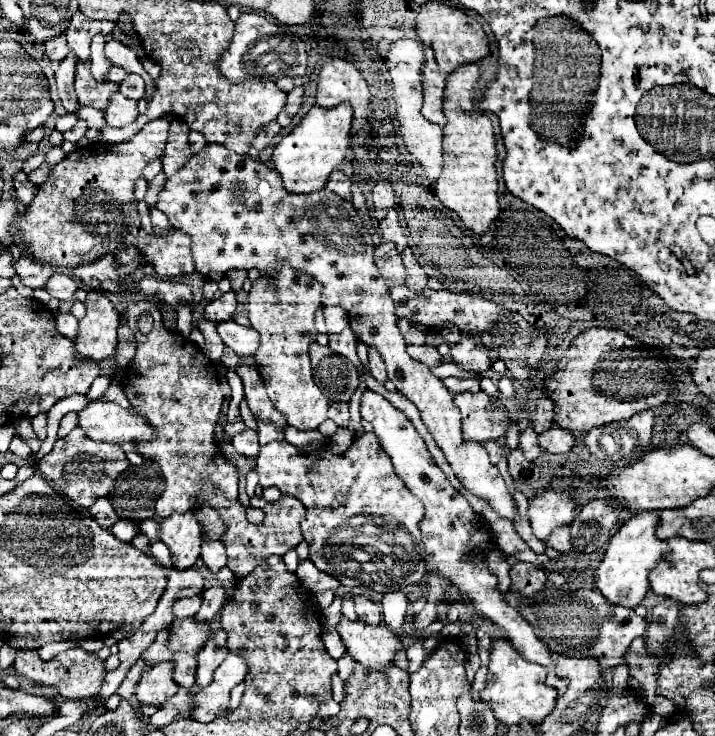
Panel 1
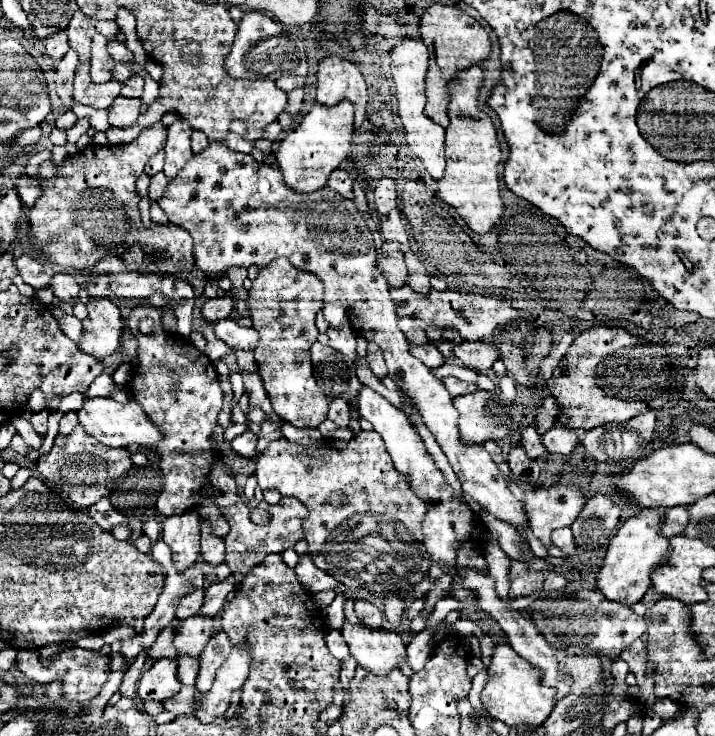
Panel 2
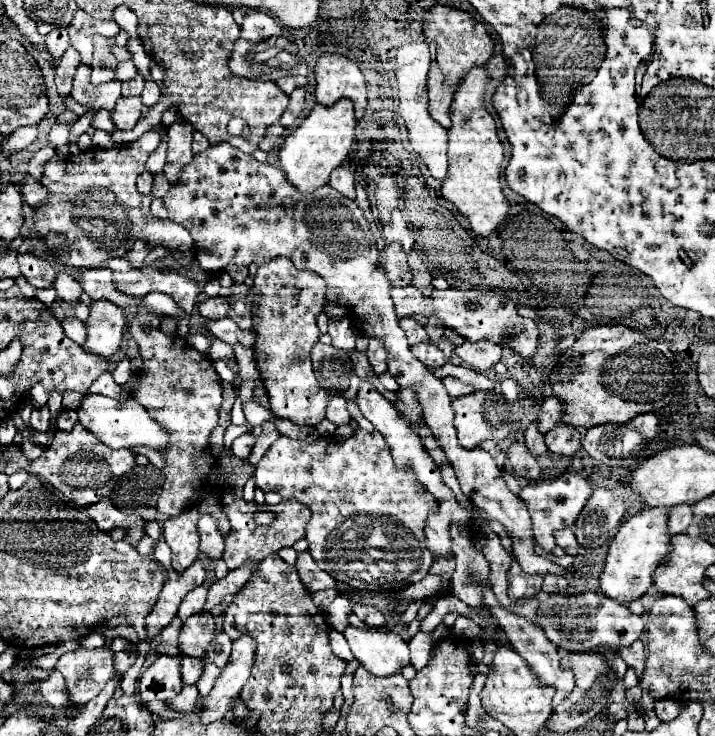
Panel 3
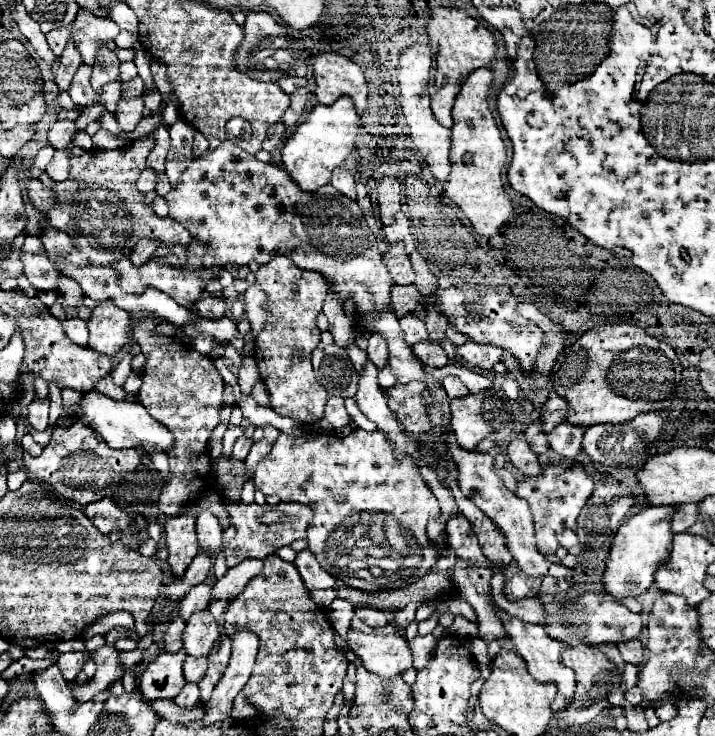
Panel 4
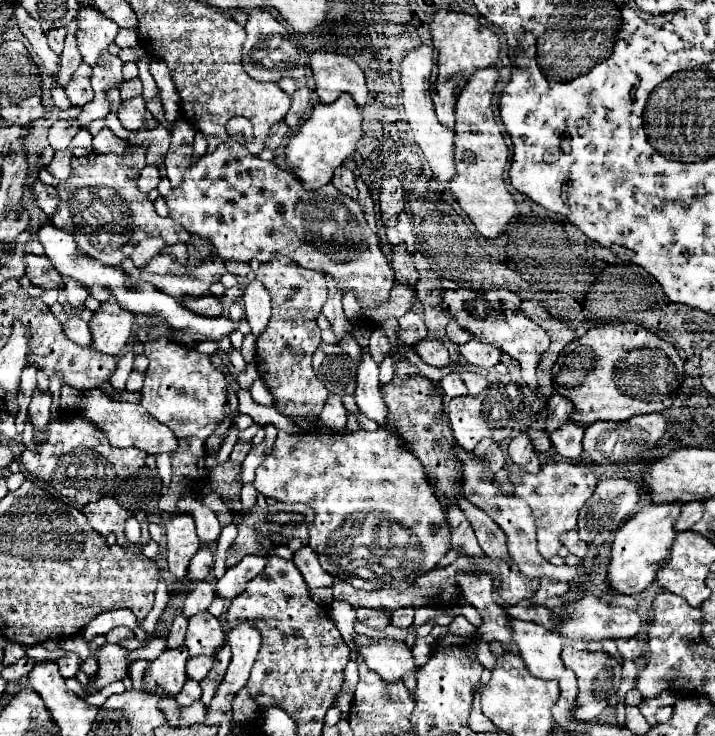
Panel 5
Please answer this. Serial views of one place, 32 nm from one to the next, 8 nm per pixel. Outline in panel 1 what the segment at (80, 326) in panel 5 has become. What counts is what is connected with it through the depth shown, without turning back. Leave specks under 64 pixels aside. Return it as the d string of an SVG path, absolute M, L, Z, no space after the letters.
M72 314L56 316L56 328L62 336L66 336L70 340L76 340L76 336L78 336L78 320Z

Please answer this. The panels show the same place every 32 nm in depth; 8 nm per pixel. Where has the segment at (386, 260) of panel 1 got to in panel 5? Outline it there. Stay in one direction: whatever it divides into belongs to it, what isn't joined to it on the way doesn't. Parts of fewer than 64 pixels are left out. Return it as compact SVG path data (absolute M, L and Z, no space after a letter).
M398 244L394 248L396 256L390 260L394 274L396 274L396 285L411 285L415 286L418 280L418 272L414 267L412 254L406 251L404 244Z

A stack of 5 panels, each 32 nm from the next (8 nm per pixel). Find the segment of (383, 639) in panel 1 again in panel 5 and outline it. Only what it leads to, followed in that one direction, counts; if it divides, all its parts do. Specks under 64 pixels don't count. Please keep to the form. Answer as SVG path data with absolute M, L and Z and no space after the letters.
M356 634L354 642L358 644L358 652L364 656L368 668L378 672L388 682L400 682L406 674L416 670L410 650L400 640L392 640L392 638L374 640Z

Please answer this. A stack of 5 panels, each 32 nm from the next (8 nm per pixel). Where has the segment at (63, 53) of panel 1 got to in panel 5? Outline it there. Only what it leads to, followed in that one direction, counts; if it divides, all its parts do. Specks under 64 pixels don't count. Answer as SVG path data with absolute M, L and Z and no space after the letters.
M54 28L54 30L48 30L46 32L46 38L48 38L48 46L60 54L62 52L62 46L64 46L64 38L66 38L66 28Z

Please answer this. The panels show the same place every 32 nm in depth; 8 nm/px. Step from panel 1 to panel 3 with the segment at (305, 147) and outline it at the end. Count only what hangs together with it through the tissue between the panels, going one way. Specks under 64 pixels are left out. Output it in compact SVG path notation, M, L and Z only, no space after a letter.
M342 98L332 106L316 104L308 118L286 136L280 148L280 166L286 172L288 182L300 192L314 192L316 188L328 184L330 172L338 168L352 152L356 126L358 120L354 114L354 104L348 98Z

